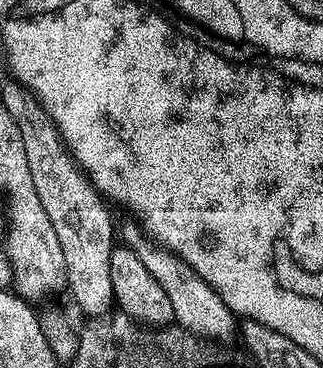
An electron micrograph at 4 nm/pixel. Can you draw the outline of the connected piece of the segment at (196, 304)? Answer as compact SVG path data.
M128 223L122 228L120 225L120 243L124 247L130 248L139 258L141 268L153 274L155 282L159 282L159 285L163 286L164 293L171 298L171 306L174 307L173 319L184 331L190 332L205 342L217 342L224 332L233 332L236 328L238 331L238 317L234 316L233 311L225 305L223 298L219 298L219 294L215 294L211 285L203 282L203 278L199 278L195 269L189 268L173 252L167 252L164 248L154 244L136 223Z

